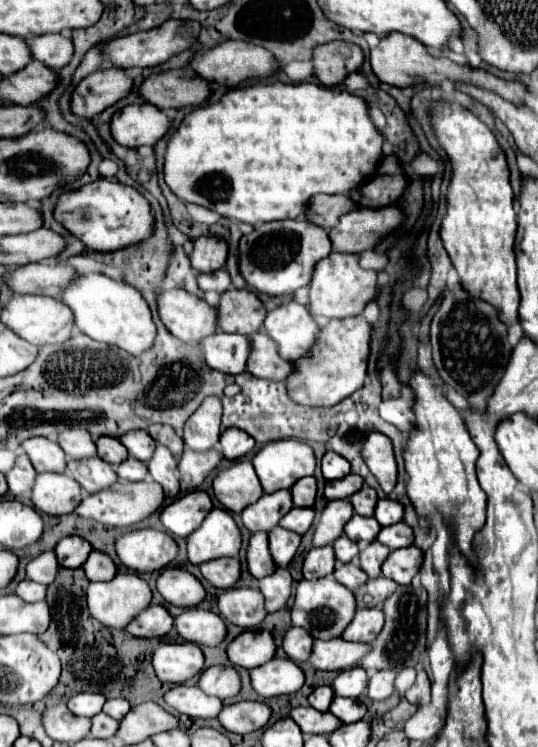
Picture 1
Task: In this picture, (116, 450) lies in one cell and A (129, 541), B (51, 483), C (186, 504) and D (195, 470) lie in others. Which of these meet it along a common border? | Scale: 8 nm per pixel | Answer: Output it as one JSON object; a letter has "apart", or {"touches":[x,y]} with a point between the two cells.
{"A":"apart","B":"apart","C":"apart","D":"apart"}

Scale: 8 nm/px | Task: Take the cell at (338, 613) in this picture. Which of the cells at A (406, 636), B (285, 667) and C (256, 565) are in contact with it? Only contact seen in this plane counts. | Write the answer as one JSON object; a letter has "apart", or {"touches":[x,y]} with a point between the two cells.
{"A":"apart","B":"apart","C":"apart"}

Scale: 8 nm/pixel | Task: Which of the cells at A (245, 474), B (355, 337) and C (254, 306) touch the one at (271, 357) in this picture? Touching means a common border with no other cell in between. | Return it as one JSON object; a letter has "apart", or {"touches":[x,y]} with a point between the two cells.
{"A":"apart","B":{"touches":[289,372]},"C":{"touches":[253,332]}}

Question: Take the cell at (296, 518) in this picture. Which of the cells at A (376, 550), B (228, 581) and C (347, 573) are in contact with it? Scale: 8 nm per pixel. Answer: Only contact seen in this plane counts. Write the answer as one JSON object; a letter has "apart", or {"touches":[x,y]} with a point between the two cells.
{"A":"apart","B":"apart","C":"apart"}

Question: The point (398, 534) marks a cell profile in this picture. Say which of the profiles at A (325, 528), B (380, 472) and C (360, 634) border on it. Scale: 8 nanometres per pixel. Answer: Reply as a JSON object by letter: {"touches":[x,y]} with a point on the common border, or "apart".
{"A":"apart","B":"apart","C":"apart"}

